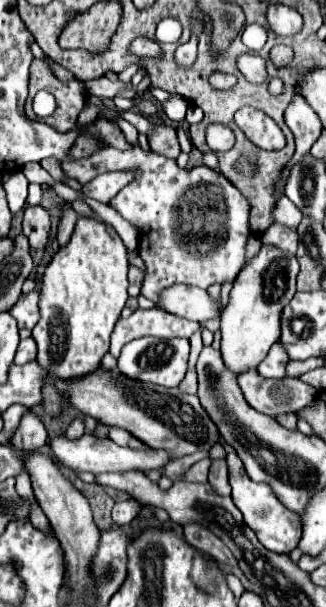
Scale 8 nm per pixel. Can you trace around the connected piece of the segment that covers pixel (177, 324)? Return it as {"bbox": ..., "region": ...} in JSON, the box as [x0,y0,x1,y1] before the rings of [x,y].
{"bbox":[109,308,199,358],"region":[[[137,308],[127,320],[117,321],[111,334],[109,352],[117,358],[121,348],[143,336],[157,336],[157,338],[189,338],[199,328],[197,322],[189,322],[175,314],[169,314],[161,308],[141,310]]]}

